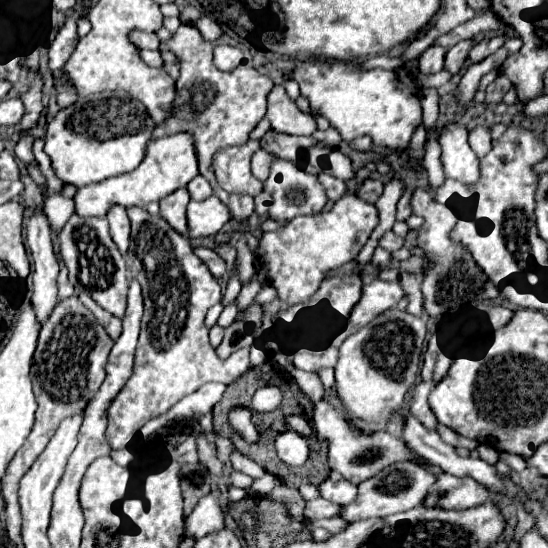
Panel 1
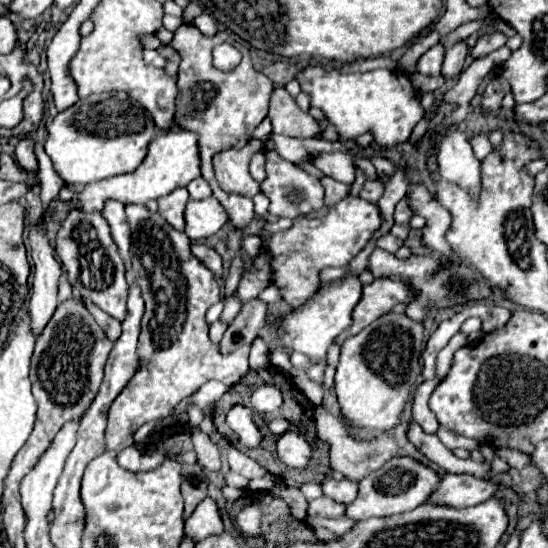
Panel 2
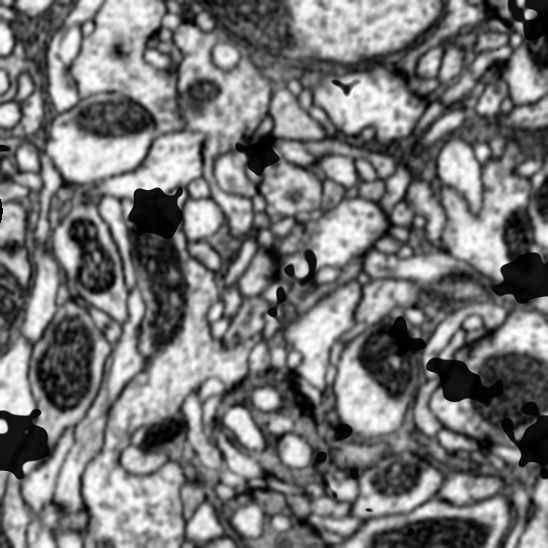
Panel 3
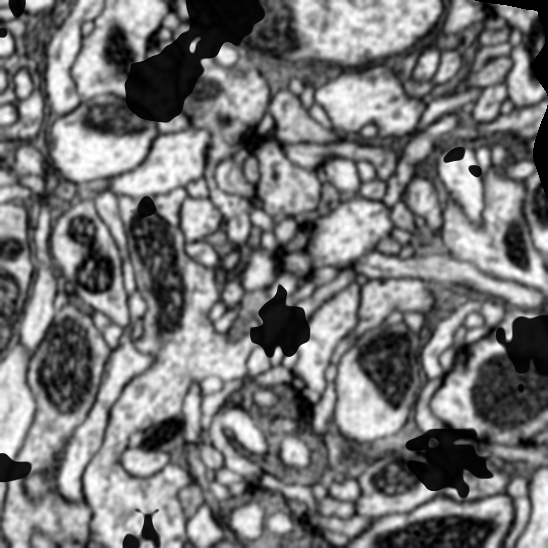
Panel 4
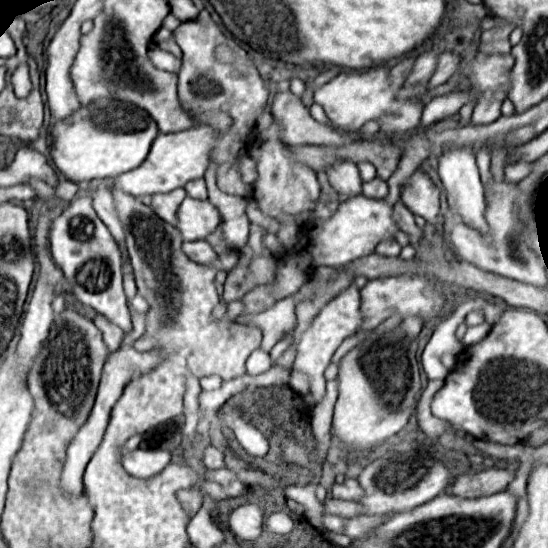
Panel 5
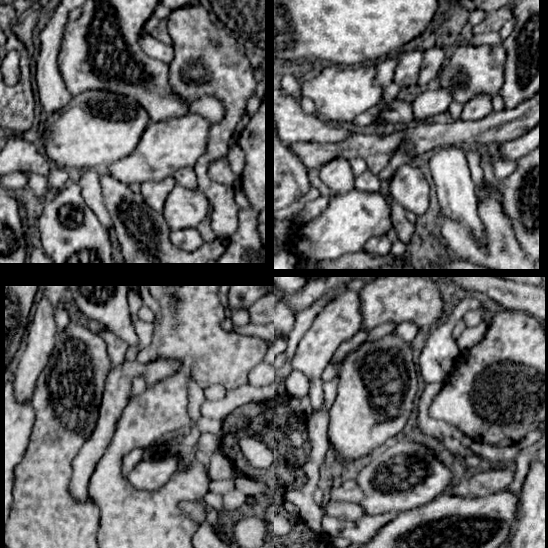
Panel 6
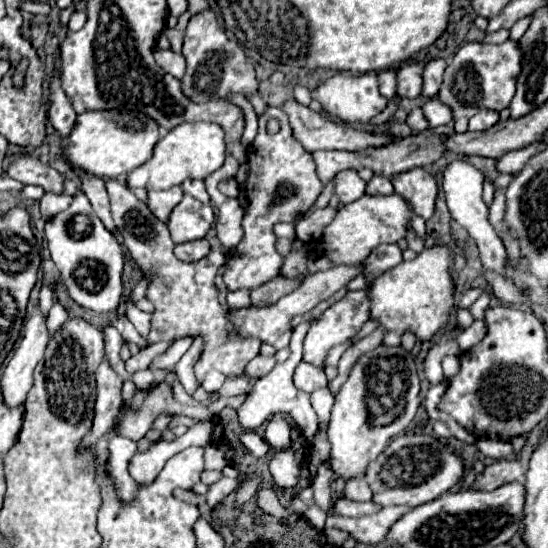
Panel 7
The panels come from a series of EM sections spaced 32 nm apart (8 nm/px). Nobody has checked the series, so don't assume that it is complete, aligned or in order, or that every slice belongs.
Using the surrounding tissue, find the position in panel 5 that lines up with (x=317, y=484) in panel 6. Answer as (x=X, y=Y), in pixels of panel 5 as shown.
(x=320, y=482)

